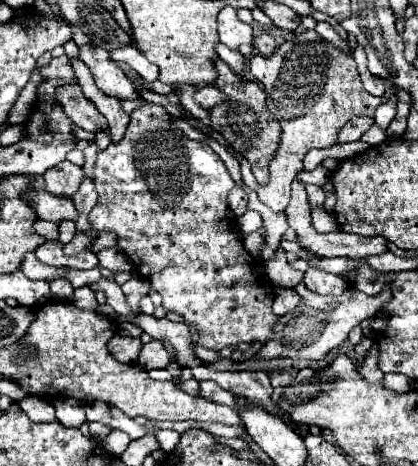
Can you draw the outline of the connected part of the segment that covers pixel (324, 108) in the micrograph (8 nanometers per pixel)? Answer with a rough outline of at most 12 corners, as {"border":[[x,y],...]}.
{"border":[[305,31],[251,75],[283,129],[261,203],[283,211],[309,149],[329,149],[365,91],[353,57]]}

